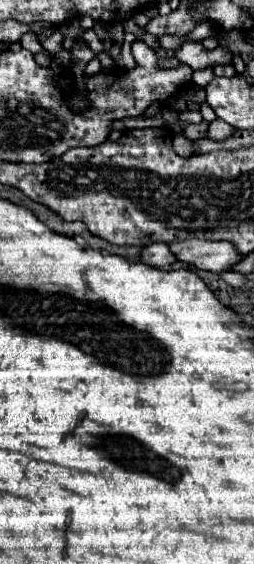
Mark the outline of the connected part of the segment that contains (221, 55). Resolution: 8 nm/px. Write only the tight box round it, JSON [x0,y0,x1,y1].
[175,40,231,70]

